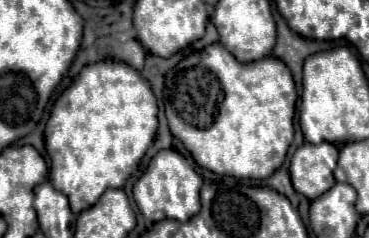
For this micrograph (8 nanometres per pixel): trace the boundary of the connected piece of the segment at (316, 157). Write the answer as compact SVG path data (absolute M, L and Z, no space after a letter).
M331 143L301 145L291 159L291 181L297 193L309 201L323 195L335 185L333 169L337 165L337 147Z

